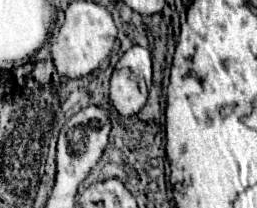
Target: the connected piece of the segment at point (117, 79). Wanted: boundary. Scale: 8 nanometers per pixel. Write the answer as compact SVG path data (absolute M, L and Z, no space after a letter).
M133 45L113 69L109 99L119 115L131 117L141 111L152 85L152 59L145 47Z

